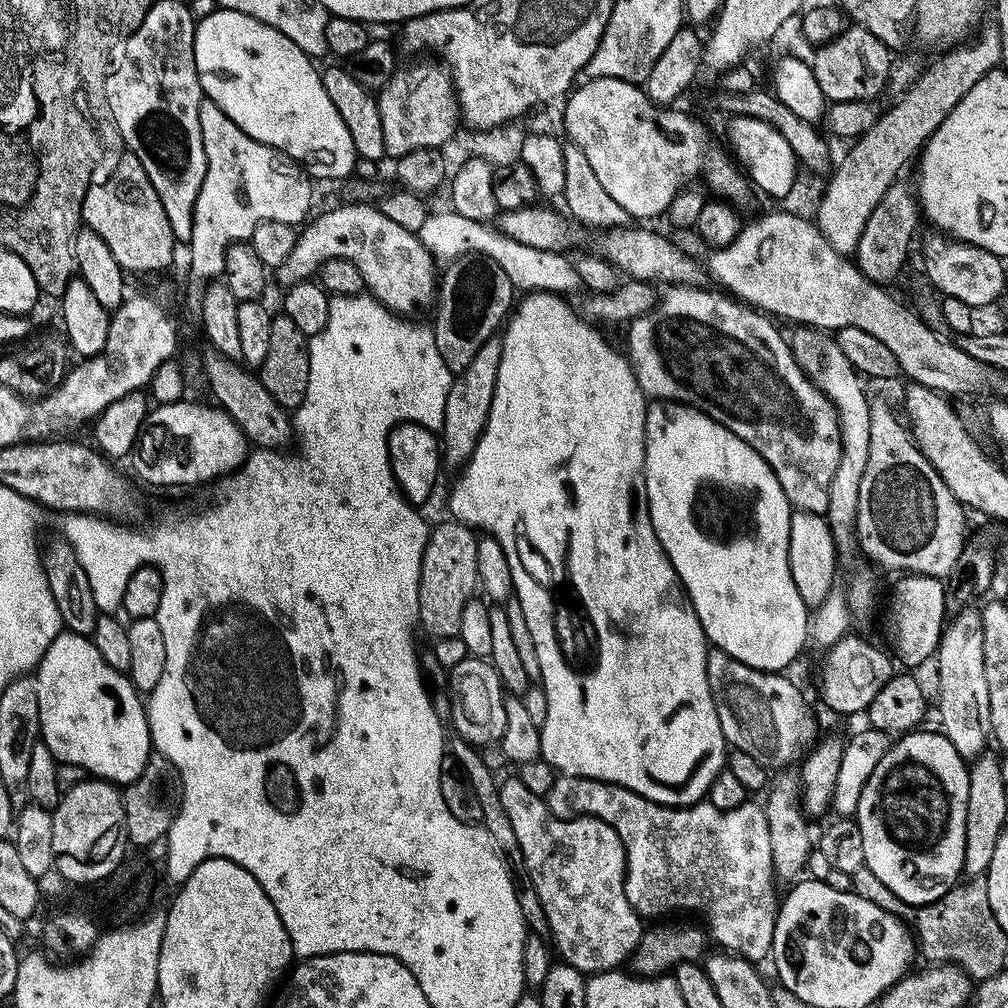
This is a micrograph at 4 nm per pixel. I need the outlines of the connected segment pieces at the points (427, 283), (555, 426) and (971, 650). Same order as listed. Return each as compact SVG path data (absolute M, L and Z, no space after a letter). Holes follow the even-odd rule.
M368 202L353 203L344 204L341 208L332 208L329 212L322 213L321 216L313 215L299 229L294 250L290 250L290 254L286 254L286 258L282 258L282 262L274 270L274 276L281 284L281 289L287 290L298 282L313 279L317 275L315 272L327 260L336 260L332 262L347 262L356 267L362 274L365 289L375 296L389 312L412 314L408 312L416 312L419 308L426 307L427 304L429 307L433 303L434 293L438 287L438 268L436 272L438 264L433 259L430 250L422 244L417 233L402 230L402 226L386 218L386 214L382 214L379 207Z
M529 291L523 298L525 298L525 300L522 301L521 304L519 301L519 303L515 305L514 311L509 315L502 328L502 339L500 342L502 346L502 362L498 362L498 382L494 386L494 402L490 406L488 421L482 430L482 434L478 438L476 449L472 451L472 456L468 459L468 463L463 465L461 472L464 473L452 484L452 493L448 496L448 508L452 511L452 514L450 514L451 519L467 524L469 528L473 530L479 530L481 533L492 536L505 552L506 560L510 566L510 574L513 576L512 591L514 598L522 606L522 614L526 618L526 626L530 629L530 638L534 638L534 650L538 650L540 680L542 681L542 687L546 694L546 722L540 725L540 759L545 760L557 773L565 776L585 776L591 780L604 780L608 784L617 784L623 788L629 788L631 792L638 793L642 798L654 801L655 804L665 804L671 808L685 808L688 804L701 803L701 801L707 797L708 791L710 790L710 782L714 782L714 778L725 767L726 741L722 734L722 726L718 722L718 714L712 701L712 691L710 690L710 682L706 674L706 662L708 661L708 653L710 651L709 645L704 639L704 631L698 622L696 611L692 609L684 589L680 587L680 579L676 577L674 566L669 562L668 556L662 550L662 546L658 542L658 534L654 534L654 526L650 522L648 499L646 498L646 490L644 489L644 459L646 458L644 435L646 434L646 414L648 413L649 401L646 399L644 391L638 386L636 376L632 373L632 365L629 364L627 355L625 355L621 349L619 352L618 349L611 348L611 346L604 341L603 334L600 333L603 331L585 320L573 305L571 308L571 306L567 304L569 301L565 299L563 295L557 295L554 292L548 291ZM560 572L572 572L572 580L576 580L576 588L580 588L580 596L584 596L584 604L588 604L588 612L592 612L592 620L596 620L596 628L600 628L600 656L602 659L600 660L599 668L596 668L595 672L592 672L587 678L585 678L585 676L573 675L573 672L565 668L564 662L560 658L560 652L556 652L556 640L552 640L552 619L550 618L550 606L548 604L548 584L552 584L552 580L560 580Z
M969 606L967 608L961 608L959 612L955 613L947 621L944 629L944 635L940 637L940 646L936 649L934 657L934 665L936 664L936 696L940 701L935 701L934 708L940 711L940 724L938 724L939 731L943 732L946 738L950 738L950 742L954 746L954 750L958 750L958 754L964 761L971 762L980 755L981 752L985 751L986 745L984 744L987 740L990 740L992 736L992 723L990 722L990 690L986 686L986 660L982 658L982 618L980 617L979 611L975 607Z

